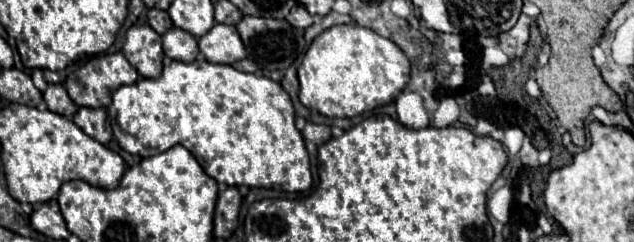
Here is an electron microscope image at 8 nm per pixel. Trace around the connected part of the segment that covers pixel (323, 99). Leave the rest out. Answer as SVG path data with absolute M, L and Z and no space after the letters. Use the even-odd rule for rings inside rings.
M355 24L331 26L321 32L305 52L299 68L299 100L329 118L353 118L361 112L385 106L401 94L409 82L409 60L389 38Z

